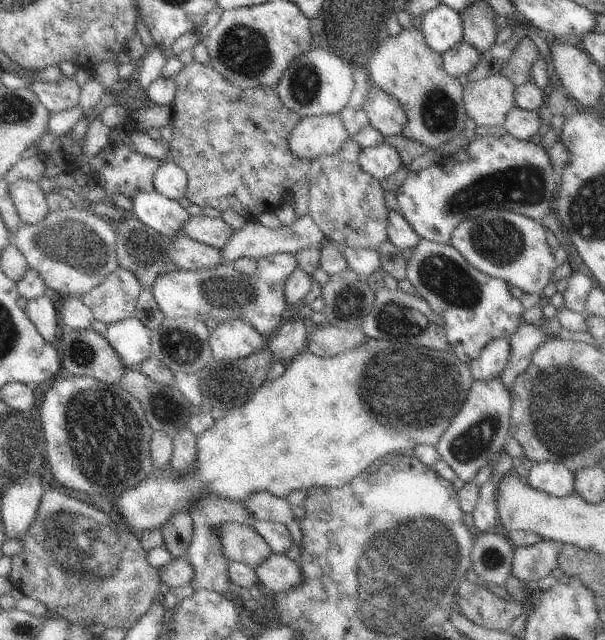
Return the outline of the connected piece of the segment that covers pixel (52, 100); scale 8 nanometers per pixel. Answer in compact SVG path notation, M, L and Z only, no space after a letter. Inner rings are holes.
M65 76L59 82L35 80L25 88L31 89L50 113L58 113L79 104L80 87L77 80Z

